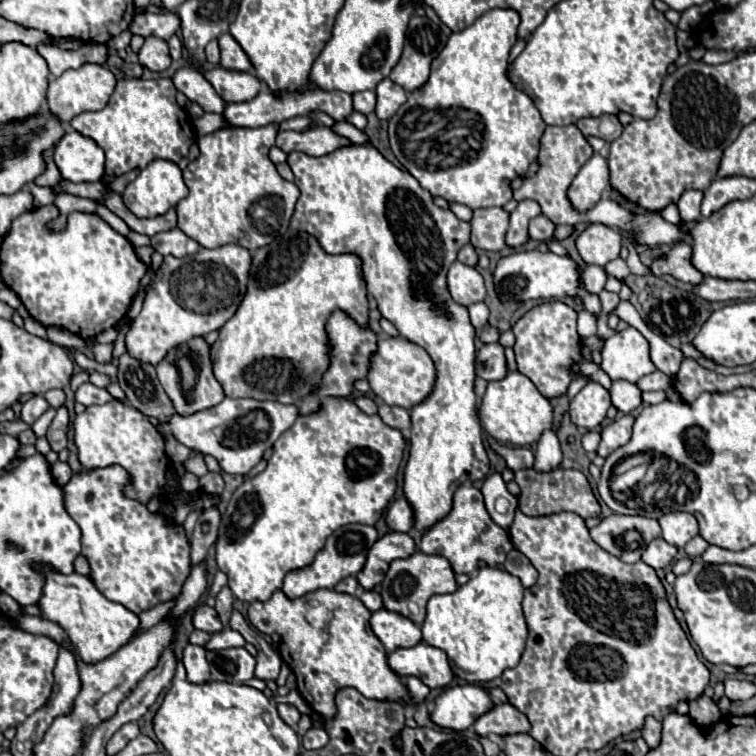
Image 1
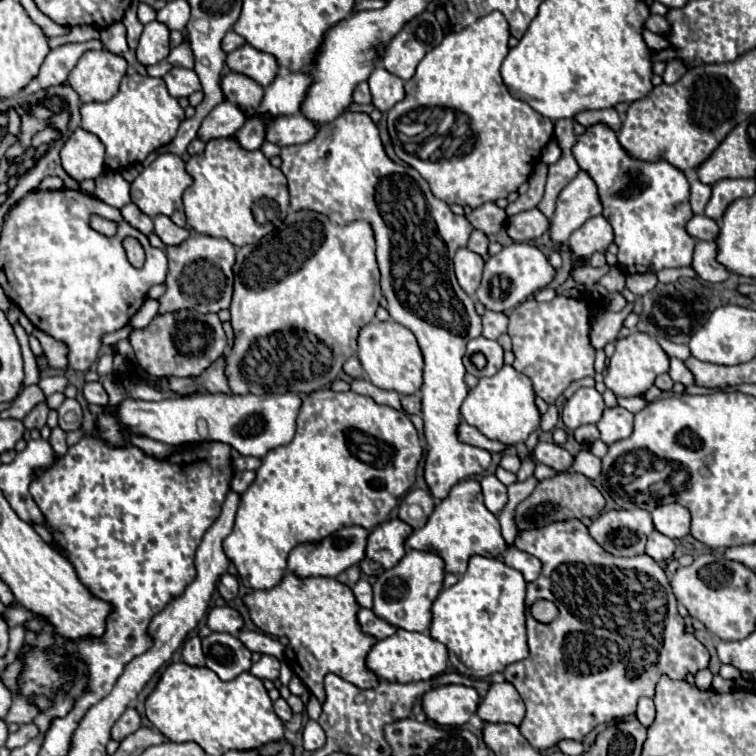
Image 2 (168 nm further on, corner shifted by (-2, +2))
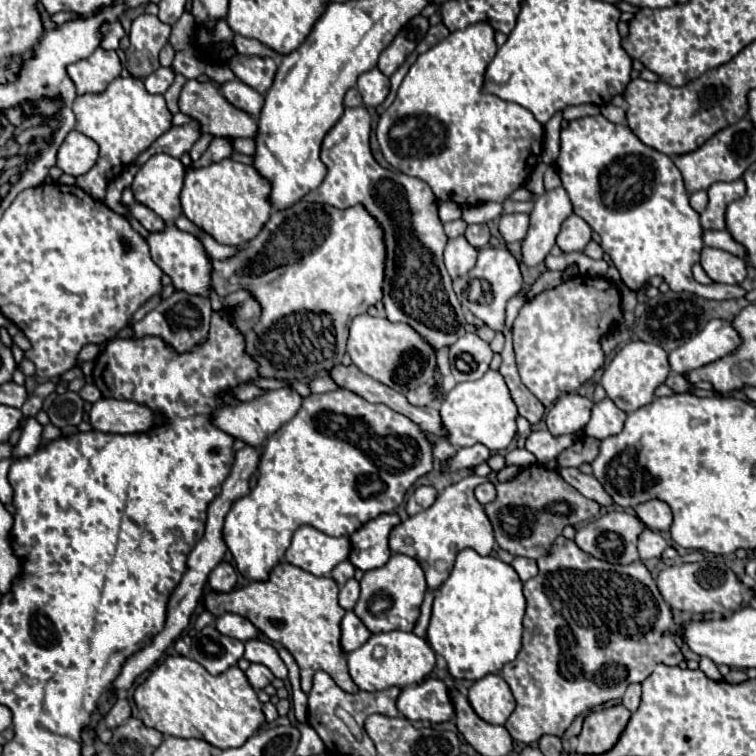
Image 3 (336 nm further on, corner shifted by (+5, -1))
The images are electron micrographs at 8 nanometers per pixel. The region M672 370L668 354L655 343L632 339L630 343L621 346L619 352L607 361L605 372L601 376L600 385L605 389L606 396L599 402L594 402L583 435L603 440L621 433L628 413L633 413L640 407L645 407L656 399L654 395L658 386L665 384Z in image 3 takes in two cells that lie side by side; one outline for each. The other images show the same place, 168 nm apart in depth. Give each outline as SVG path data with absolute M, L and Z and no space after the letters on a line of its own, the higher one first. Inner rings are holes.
M632 339L630 343L621 346L619 352L607 361L605 372L601 376L600 385L609 397L625 414L633 413L640 407L645 407L656 399L654 395L658 386L665 384L667 376L672 370L668 361L668 354L655 343Z
M605 396L605 399L594 402L589 423L585 425L583 435L595 437L598 440L617 435L621 433L626 417L627 414Z

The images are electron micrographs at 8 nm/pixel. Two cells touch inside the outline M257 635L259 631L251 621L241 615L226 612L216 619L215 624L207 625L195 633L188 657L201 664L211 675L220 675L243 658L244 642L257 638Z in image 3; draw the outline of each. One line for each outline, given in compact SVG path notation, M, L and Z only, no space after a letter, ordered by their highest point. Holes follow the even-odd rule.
M226 612L216 619L215 624L216 629L223 635L234 637L234 639L239 639L242 642L255 639L259 635L259 631L251 621L234 613Z
M210 624L192 637L188 657L211 675L220 675L237 664L243 654L244 642L223 635L216 629L216 624Z

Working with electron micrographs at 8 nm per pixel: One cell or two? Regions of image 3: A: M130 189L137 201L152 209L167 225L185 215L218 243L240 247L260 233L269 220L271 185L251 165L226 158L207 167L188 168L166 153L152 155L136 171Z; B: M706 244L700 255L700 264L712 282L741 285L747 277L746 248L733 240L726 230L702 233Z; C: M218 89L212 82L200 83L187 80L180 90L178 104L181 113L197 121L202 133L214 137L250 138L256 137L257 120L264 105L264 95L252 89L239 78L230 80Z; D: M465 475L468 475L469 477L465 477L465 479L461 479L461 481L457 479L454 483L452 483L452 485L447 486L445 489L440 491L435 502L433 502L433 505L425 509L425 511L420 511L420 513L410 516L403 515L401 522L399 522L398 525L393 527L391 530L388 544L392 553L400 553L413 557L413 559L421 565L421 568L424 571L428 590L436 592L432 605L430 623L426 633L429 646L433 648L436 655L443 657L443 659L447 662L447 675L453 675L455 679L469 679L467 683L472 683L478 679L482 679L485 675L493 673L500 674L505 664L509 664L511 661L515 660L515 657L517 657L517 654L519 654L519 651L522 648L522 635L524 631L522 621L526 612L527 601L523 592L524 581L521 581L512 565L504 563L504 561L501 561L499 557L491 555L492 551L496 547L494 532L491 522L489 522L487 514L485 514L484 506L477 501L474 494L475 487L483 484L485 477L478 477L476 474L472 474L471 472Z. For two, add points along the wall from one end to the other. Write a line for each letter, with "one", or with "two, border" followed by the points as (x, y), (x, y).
A: two, border (187, 167), (179, 193), (182, 214)
B: two, border (706, 246), (727, 250), (745, 260)
C: two, border (219, 89), (232, 104), (244, 110), (256, 120)
D: two, border (490, 555), (481, 554), (470, 547), (463, 548), (455, 556), (448, 576), (436, 591)

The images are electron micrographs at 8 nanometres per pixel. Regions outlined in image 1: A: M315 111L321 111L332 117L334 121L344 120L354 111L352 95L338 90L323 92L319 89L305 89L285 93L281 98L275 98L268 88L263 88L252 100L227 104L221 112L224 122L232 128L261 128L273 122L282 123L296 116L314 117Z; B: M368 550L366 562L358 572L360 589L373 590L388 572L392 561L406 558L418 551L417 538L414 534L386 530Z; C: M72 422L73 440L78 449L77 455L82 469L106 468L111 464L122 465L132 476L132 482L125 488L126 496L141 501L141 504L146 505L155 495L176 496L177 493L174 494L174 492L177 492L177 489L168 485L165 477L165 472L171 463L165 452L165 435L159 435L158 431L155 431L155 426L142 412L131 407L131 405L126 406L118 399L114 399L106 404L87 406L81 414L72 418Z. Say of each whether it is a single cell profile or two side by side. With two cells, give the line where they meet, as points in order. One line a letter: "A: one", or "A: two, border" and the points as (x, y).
A: one
B: one
C: one

